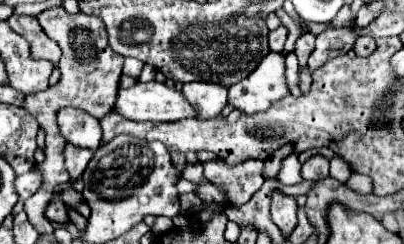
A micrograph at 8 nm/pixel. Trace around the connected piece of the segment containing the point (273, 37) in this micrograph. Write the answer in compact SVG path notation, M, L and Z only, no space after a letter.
M280 25L276 31L268 33L268 45L271 52L281 52L287 39L288 31L284 25Z

